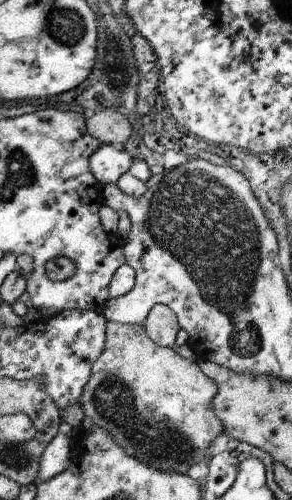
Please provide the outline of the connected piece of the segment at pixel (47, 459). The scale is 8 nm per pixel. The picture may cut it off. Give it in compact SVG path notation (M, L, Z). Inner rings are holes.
M60 420L60 431L53 441L45 448L43 456L41 456L41 466L39 480L37 482L47 482L51 478L58 477L70 465L71 446L72 446L72 427Z

